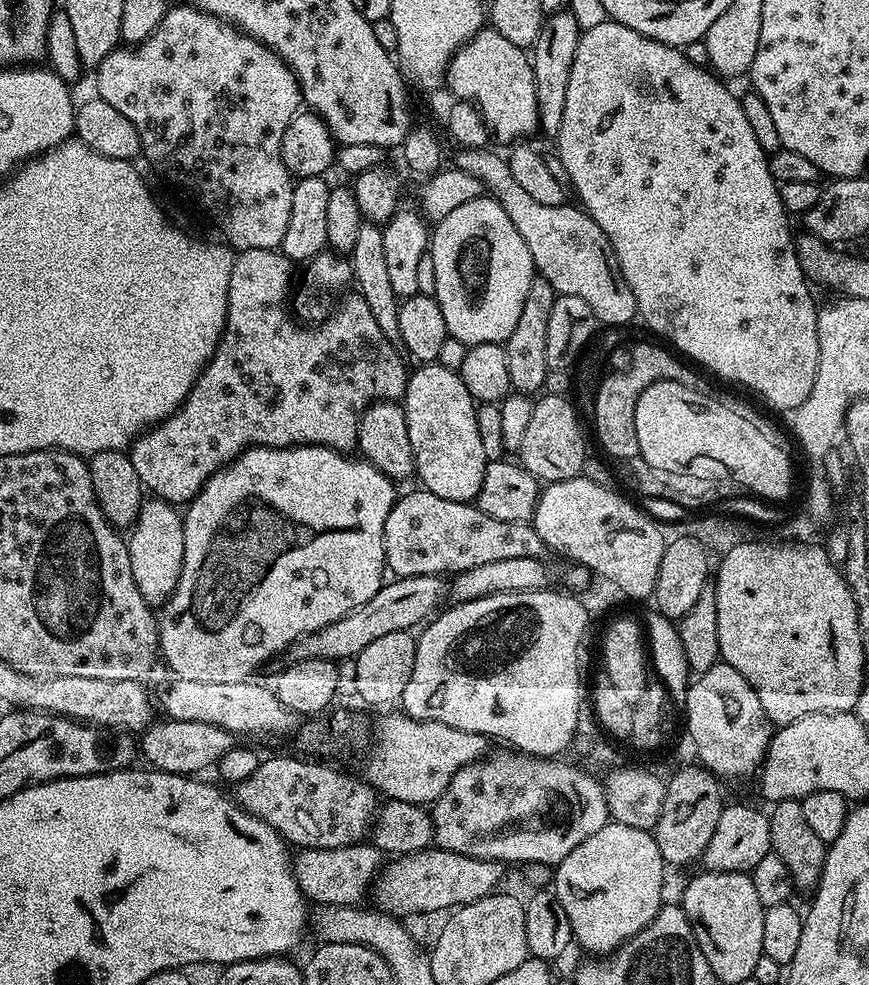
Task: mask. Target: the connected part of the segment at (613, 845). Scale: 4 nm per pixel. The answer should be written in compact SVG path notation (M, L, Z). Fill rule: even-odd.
M610 822L602 826L598 834L590 834L586 842L574 846L574 850L570 850L570 854L566 854L566 858L554 868L554 891L566 910L566 918L570 918L573 941L577 945L580 943L588 954L607 954L625 944L631 936L643 930L662 907L660 895L664 892L664 871L666 865L658 850L658 842L649 830Z

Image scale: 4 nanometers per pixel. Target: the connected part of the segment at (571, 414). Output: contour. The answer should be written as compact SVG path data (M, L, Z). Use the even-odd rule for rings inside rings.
M541 395L533 403L530 414L530 427L522 437L518 453L519 463L541 482L553 484L559 480L573 480L584 469L584 432L576 417L576 408L571 399L562 396ZM541 398L541 400L539 400Z

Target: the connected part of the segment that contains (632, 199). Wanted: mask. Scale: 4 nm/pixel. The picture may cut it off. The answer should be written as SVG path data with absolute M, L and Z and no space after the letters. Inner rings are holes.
M603 20L598 26L581 31L574 66L570 70L570 87L566 89L566 110L562 113L558 155L565 162L580 160L583 207L594 218L594 222L602 226L622 278L636 299L639 319L644 319L650 331L657 332L661 341L667 342L693 365L701 364L696 366L709 368L724 380L745 384L750 391L764 396L770 407L780 408L779 411L785 413L803 404L810 390L814 389L819 354L818 303L808 289L810 281L798 262L794 233L788 225L790 213L782 206L780 185L770 174L769 153L758 146L758 138L754 138L754 130L740 105L740 96L732 93L723 83L727 84L707 67L688 61L679 47L646 38L646 34L638 34L638 30L630 30L630 26L622 26L616 20Z

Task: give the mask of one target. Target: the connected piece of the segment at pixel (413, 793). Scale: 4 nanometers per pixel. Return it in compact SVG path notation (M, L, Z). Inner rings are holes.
M392 710L376 724L372 753L364 764L363 779L376 789L381 797L410 802L421 806L431 806L450 786L450 778L462 766L470 766L476 760L489 755L489 737L466 730L454 730L433 720L416 720L404 715L403 711Z

